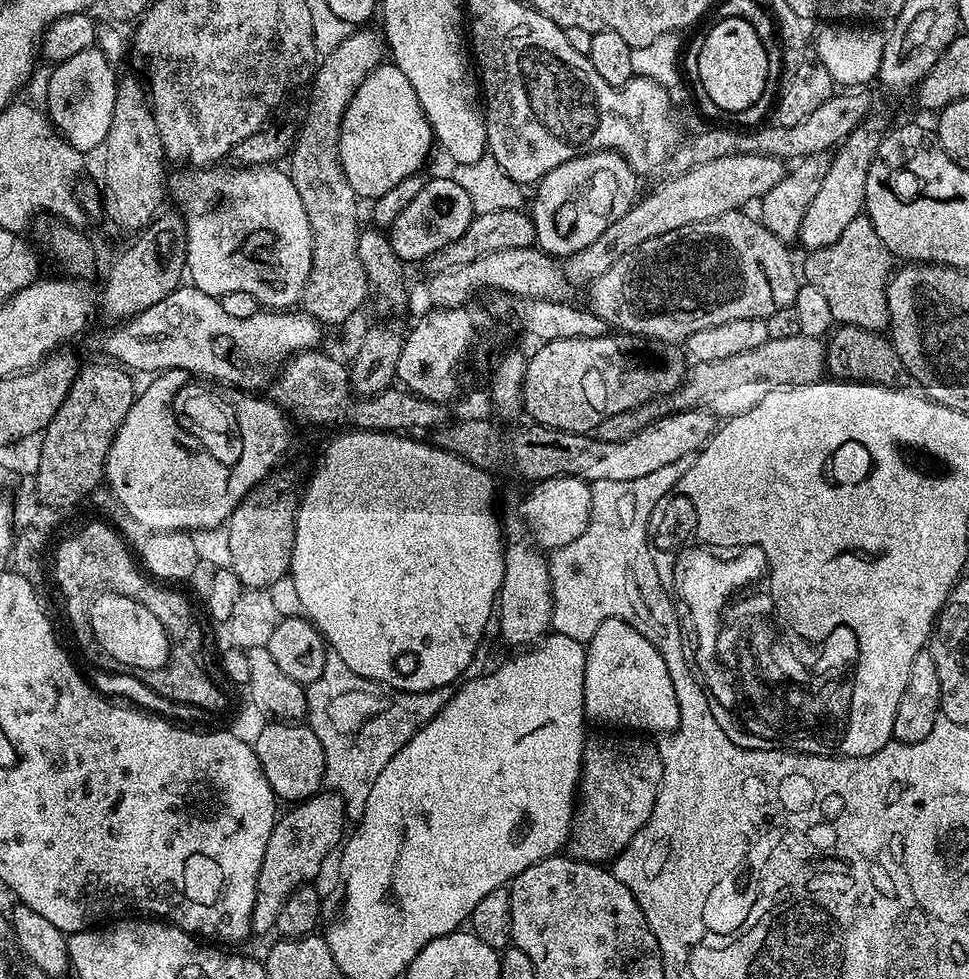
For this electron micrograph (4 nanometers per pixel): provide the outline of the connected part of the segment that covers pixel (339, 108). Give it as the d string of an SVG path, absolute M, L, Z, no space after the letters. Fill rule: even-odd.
M357 27L338 50L319 61L312 80L312 102L304 126L290 148L290 175L302 197L312 231L312 270L306 289L306 311L324 326L343 325L350 314L365 307L364 299L370 296L366 270L362 258L358 258L358 238L362 231L362 223L356 217L358 197L346 178L346 170L342 170L340 135L350 98L358 94L358 86L386 60L384 33L379 27L372 27Z

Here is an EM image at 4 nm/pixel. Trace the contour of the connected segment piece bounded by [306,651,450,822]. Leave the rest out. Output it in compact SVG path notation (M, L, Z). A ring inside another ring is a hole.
M329 651L326 658L326 666L322 666L322 674L313 684L307 685L308 693L308 711L306 713L306 723L308 727L314 730L314 734L318 734L318 742L322 742L322 754L324 755L324 784L331 791L344 799L344 811L347 819L352 822L359 821L364 814L366 806L366 798L370 798L370 790L374 786L374 782L378 782L378 774L382 774L382 770L386 770L386 762L390 762L390 758L394 758L394 754L398 754L398 750L402 750L402 746L406 746L406 742L410 742L410 738L416 733L416 729L424 723L425 720L432 719L437 712L443 708L450 695L448 688L437 688L435 692L409 692L407 694L397 694L392 690L385 690L374 680L367 680L358 674L354 674L354 670L350 670L350 666L346 666L346 662L342 662L342 658L338 658L338 654Z

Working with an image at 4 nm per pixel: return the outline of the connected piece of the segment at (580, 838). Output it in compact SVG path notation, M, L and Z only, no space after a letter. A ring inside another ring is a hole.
M636 734L616 735L620 736L589 739L580 757L578 803L566 848L575 859L586 860L589 864L611 861L624 851L650 818L660 789L662 762L659 747L648 741L651 739Z

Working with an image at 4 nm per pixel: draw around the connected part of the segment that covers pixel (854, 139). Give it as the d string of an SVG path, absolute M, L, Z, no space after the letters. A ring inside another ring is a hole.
M865 122L856 127L835 149L822 188L802 218L798 244L804 247L804 250L825 248L838 242L838 238L842 238L842 230L846 230L846 226L850 226L850 222L854 222L854 218L858 218L865 211L866 174L870 174L870 162L874 162L874 154L881 139L882 132L871 122Z

